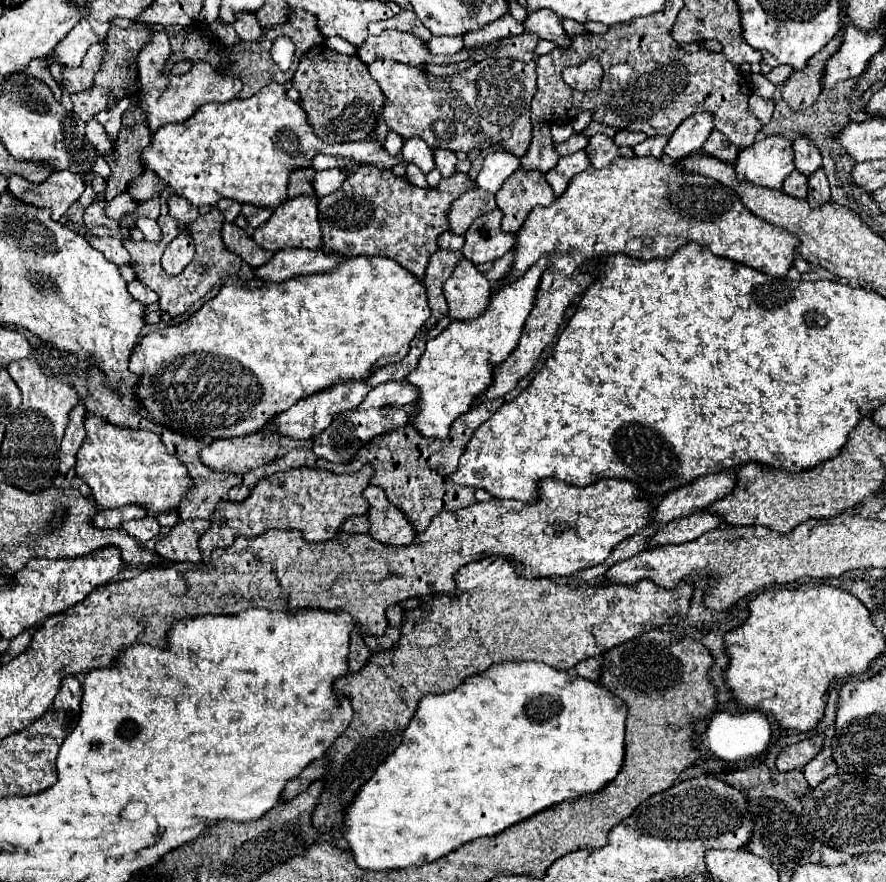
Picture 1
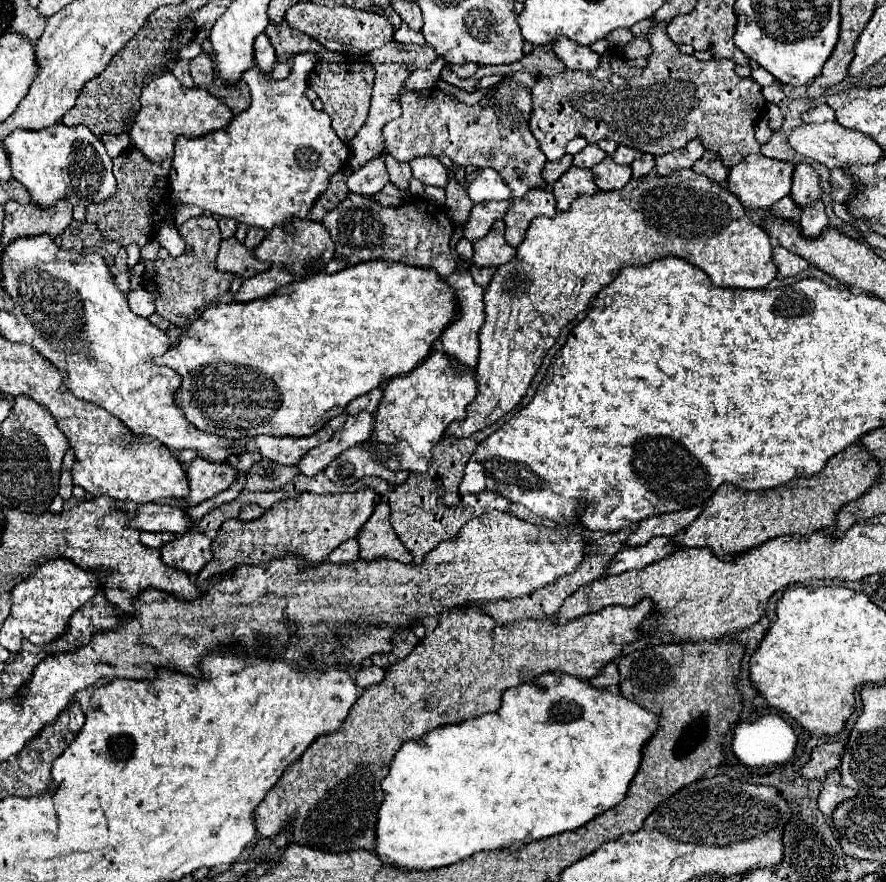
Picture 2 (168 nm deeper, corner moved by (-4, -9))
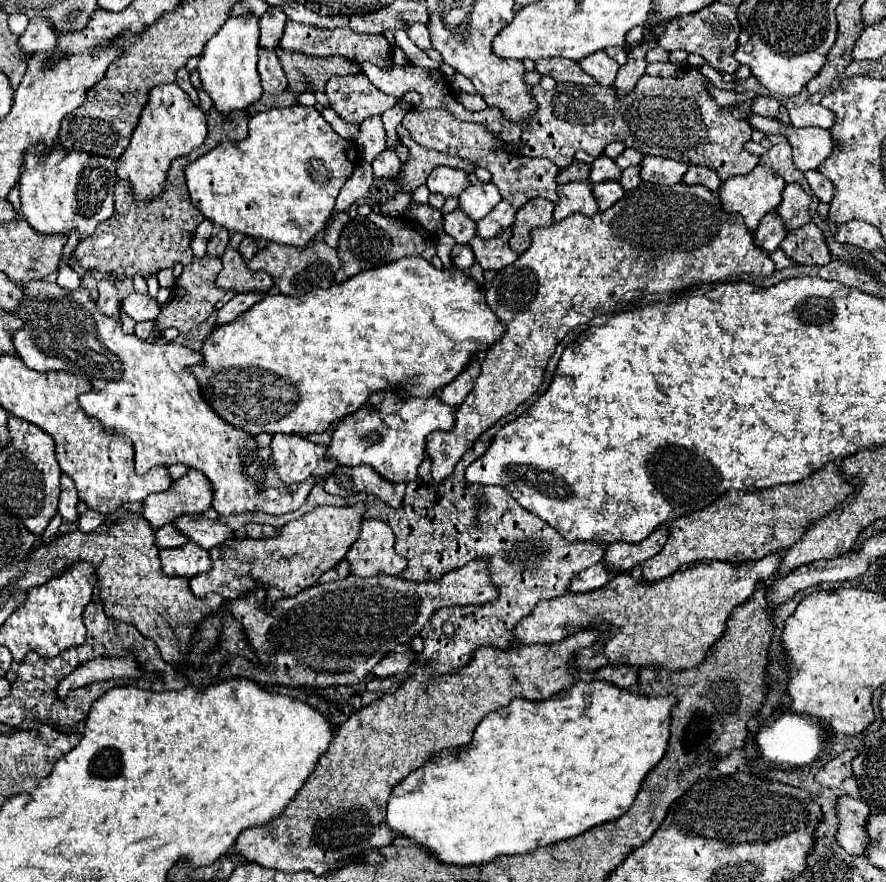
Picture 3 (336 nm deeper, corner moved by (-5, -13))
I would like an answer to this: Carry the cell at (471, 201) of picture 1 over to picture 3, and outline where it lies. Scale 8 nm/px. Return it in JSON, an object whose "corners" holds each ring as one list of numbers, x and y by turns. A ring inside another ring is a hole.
{"corners":[[501,200,485,218,481,218,477,222,477,236,479,238,491,238,491,236,499,234,501,230,509,228,513,224,515,212,517,210,507,200]]}

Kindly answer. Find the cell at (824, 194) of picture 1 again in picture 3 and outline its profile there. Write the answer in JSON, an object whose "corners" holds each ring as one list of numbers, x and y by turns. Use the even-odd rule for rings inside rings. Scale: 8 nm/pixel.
{"corners":[[809,222,809,224,789,232,787,238,783,240,781,248,797,264,823,266,831,260,831,252,825,242,823,230,815,222]]}

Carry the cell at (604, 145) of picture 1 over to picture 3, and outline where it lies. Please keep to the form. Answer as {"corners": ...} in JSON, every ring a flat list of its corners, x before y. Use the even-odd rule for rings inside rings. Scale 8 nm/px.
{"corners":[[603,180,599,184,593,184,593,194,599,202,599,210,607,210,611,204,615,204,623,196,623,186,619,180]]}

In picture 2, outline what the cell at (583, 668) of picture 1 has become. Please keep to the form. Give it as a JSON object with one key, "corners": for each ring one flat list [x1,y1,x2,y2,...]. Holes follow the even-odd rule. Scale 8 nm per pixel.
{"corners":[[614,662,606,664,606,666,598,672,598,676,594,676,594,678,590,680,590,684,598,686,598,688,610,688,610,686,614,686,614,684,618,686,618,682,620,682,620,676,618,676,618,668,616,668]]}

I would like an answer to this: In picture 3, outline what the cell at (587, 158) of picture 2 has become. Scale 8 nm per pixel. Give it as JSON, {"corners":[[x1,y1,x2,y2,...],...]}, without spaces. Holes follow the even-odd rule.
{"corners":[[599,156,593,160,591,164,591,172,589,172,589,180,595,184,595,182,603,182,607,178,619,178,621,174,621,168,607,156]]}

